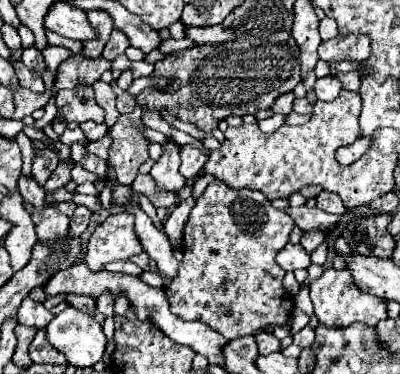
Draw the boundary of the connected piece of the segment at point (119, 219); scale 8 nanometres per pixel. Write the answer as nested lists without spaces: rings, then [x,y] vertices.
[[[131,213],[109,215],[89,239],[89,251],[85,263],[91,271],[101,271],[103,265],[119,259],[131,259],[143,253],[141,241],[137,241]]]

